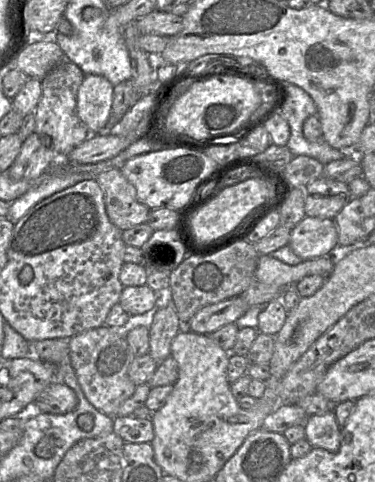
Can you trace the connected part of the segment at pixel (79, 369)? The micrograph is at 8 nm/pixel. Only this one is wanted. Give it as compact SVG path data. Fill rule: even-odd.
M106 325L83 331L70 338L69 354L86 399L104 414L110 417L118 416L121 404L131 397L136 389L128 375L129 365L135 356L124 334Z

